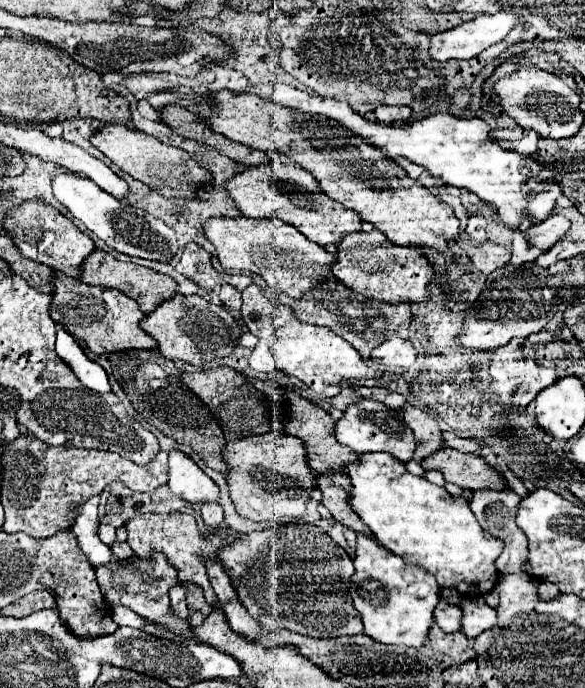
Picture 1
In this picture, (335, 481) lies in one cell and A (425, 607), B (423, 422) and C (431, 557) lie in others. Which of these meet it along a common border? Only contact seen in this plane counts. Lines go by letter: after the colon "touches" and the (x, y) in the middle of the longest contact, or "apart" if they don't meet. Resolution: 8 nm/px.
A: touches (364, 533)
B: apart
C: touches (351, 508)

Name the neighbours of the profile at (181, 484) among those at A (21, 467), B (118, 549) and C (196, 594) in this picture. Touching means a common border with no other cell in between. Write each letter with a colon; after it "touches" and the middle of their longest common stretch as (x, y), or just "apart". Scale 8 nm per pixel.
A: touches (167, 467)
B: apart
C: apart

